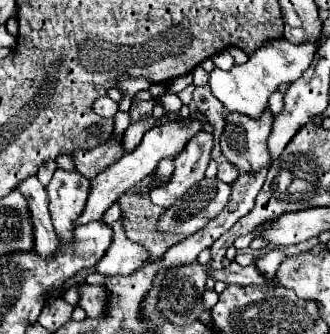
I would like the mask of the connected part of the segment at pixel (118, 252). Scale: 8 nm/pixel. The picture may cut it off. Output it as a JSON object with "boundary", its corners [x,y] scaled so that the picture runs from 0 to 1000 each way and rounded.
{"boundary":[[[370,656],[339,671],[342,728],[324,746],[318,769],[294,787],[294,817],[306,823],[355,823],[397,817],[415,793],[433,793],[448,775],[448,754],[430,734],[409,734],[379,710]]]}

